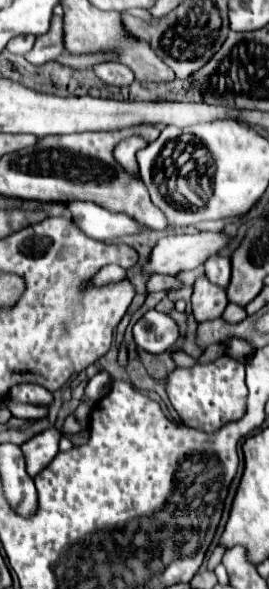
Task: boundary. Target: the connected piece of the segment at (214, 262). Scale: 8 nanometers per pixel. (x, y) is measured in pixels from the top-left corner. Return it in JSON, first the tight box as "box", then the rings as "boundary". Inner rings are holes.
{"box":[204,255,230,287],"boundary":[[[212,255],[204,263],[204,273],[210,283],[214,283],[218,287],[226,287],[226,281],[230,277],[230,259],[224,255]]]}

